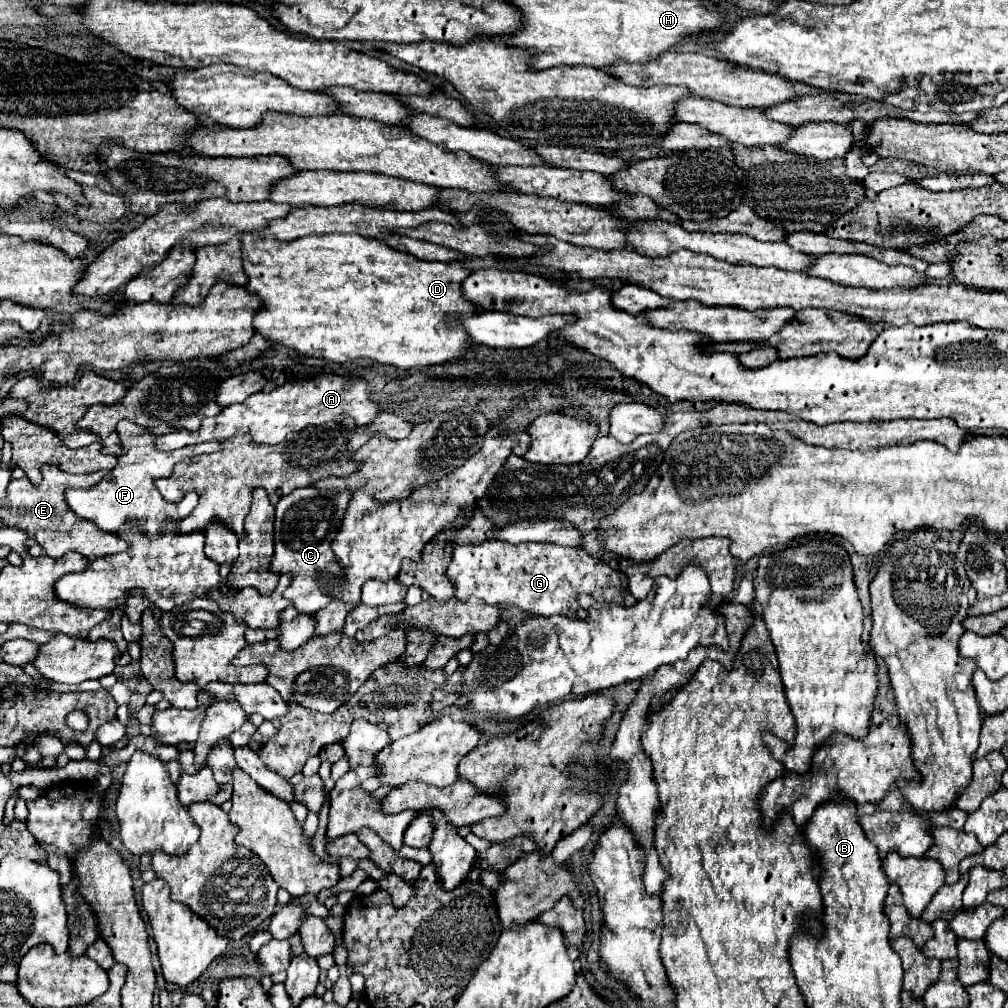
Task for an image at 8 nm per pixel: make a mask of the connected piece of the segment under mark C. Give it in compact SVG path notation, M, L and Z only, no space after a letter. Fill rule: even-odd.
M307 487L307 491L297 489L291 495L285 495L277 503L275 515L275 555L271 561L271 571L275 573L291 573L295 575L293 583L285 589L283 597L287 597L299 613L315 613L329 605L331 597L321 591L319 579L323 573L337 577L339 583L345 581L345 573L341 573L339 559L331 551L333 535L337 535L341 525L341 513L335 513L333 503L327 499L321 501L319 491Z

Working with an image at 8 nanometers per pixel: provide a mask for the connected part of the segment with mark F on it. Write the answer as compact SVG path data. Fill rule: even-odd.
M127 419L119 421L117 433L121 437L121 445L127 449L127 453L119 457L117 467L111 469L103 477L103 481L99 485L95 485L93 489L67 489L65 501L79 517L93 521L97 527L101 527L105 531L117 533L125 523L131 523L131 525L139 525L149 537L155 539L163 521L171 519L180 522L189 516L197 506L196 494L186 494L178 504L173 504L165 501L155 487L157 477L163 477L163 475L169 477L175 463L183 461L185 457L193 457L193 446L174 451L161 451L155 445L157 435L153 435L151 431L147 431L141 425L127 421Z

